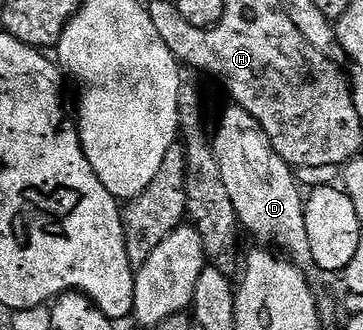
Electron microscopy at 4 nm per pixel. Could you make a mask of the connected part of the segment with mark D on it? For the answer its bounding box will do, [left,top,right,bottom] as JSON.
[212,106,311,266]

